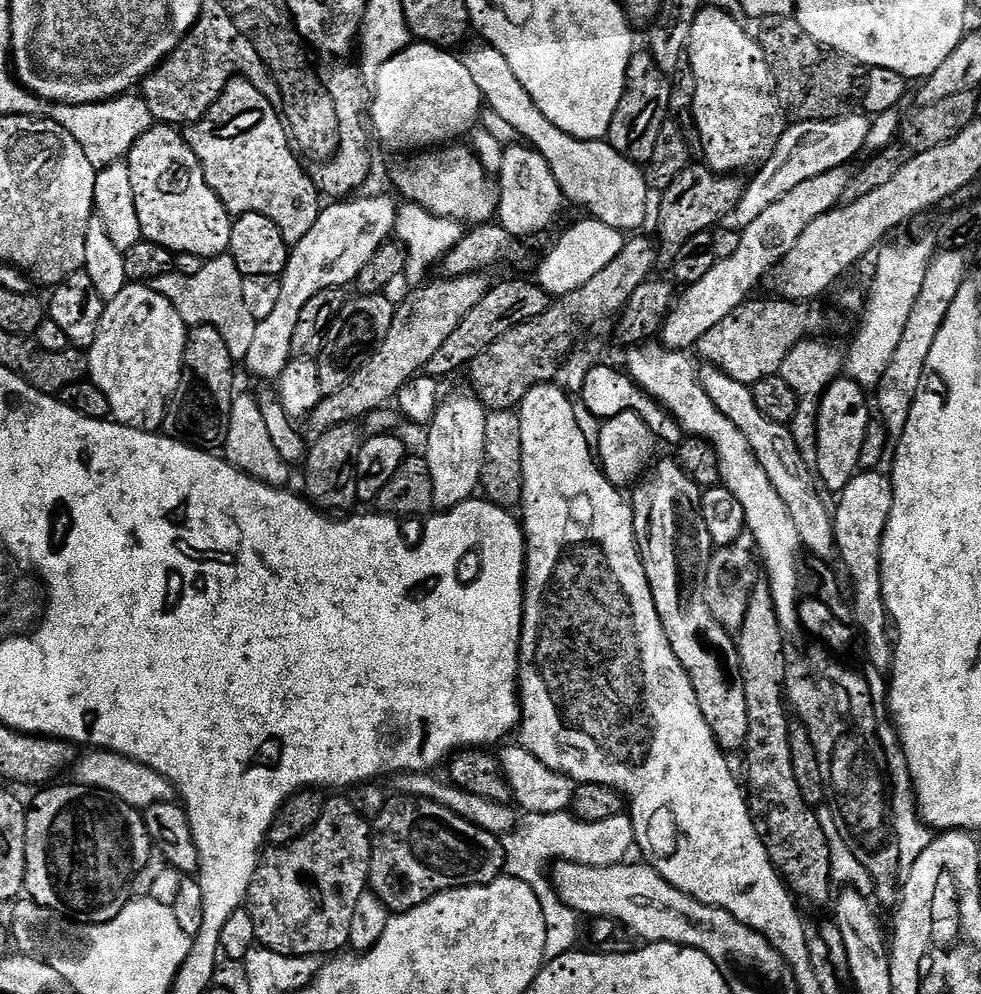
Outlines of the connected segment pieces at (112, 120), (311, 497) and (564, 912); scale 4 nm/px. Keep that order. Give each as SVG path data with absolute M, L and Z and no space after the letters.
M125 94L115 100L102 100L98 104L53 104L43 105L45 117L65 129L74 142L82 148L86 158L95 164L97 169L107 164L119 164L127 157L128 151L153 127L154 121L150 110L143 99L136 94Z
M355 423L336 426L333 430L319 433L315 442L307 449L304 463L304 490L309 503L319 511L328 508L348 508L358 502L356 460L360 453L362 434Z
M571 811L559 812L558 814L538 814L537 816L525 815L517 823L511 832L503 837L504 863L507 875L513 876L516 880L526 882L538 894L538 902L542 902L542 918L546 918L546 950L544 951L545 961L558 958L562 954L573 951L577 947L576 939L580 936L581 917L572 908L566 907L558 898L556 889L552 887L550 869L557 862L565 860L582 866L594 868L609 868L615 864L623 864L629 859L628 851L633 851L636 842L636 835L632 829L632 817L628 814L621 814L610 817L602 822L584 822L577 820Z

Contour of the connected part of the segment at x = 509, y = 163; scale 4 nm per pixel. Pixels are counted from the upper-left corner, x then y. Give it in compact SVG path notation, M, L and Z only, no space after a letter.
M524 144L507 145L500 162L500 202L498 222L512 236L520 238L546 229L558 216L566 199L548 162L535 149Z

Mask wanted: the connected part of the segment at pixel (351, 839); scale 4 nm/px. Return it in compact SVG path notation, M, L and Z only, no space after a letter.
M342 798L342 800L329 799L322 810L322 818L318 818L316 825L306 835L281 848L269 847L261 855L260 864L256 868L256 873L252 879L252 885L248 891L248 899L246 901L250 918L254 918L254 930L256 931L257 941L269 950L276 951L278 954L284 956L316 956L328 958L333 954L339 953L341 950L347 949L349 947L350 922L354 919L354 908L358 906L358 898L362 898L362 894L369 887L368 875L370 874L371 857L372 830L369 821L360 816L358 810L351 805L348 798Z

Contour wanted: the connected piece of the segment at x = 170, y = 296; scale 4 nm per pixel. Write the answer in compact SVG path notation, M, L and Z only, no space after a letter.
M230 254L211 257L194 276L173 272L151 281L150 286L162 294L178 310L179 316L189 327L214 326L226 341L226 348L234 362L242 362L250 352L258 321L246 307L243 297L244 277Z

